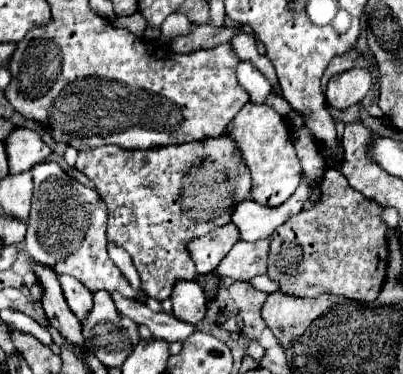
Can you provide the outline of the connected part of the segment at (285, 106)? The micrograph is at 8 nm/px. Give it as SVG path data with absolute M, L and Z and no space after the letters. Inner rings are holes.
M271 94L267 100L265 100L269 106L273 106L279 114L283 114L283 116L287 116L287 114L291 114L293 112L293 108L289 106L289 102L285 102L285 98L281 98L281 96L275 96L275 94Z

